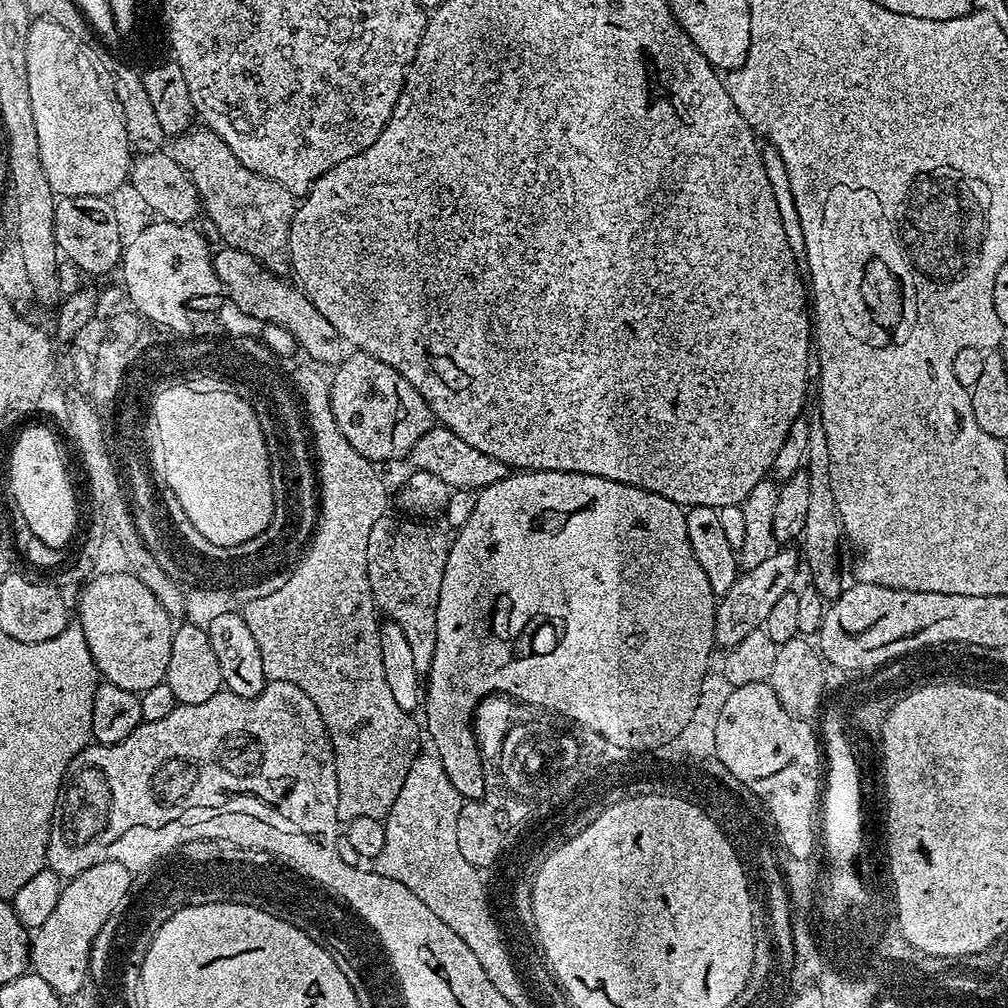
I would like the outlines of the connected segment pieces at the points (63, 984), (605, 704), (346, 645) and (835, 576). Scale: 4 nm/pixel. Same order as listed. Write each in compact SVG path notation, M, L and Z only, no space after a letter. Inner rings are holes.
M98 862L65 883L54 911L34 930L30 940L30 968L62 998L80 994L85 981L85 960L97 937L97 928L124 906L131 871L122 862Z
M516 470L516 471L513 471L513 472L512 472L512 473L511 473L511 474L510 474L510 475L508 475L508 476L507 476L507 477L506 477L506 478L502 478L502 482L494 482L494 483L493 483L493 484L491 484L491 485L490 485L490 486L486 486L486 487L485 487L485 488L481 488L481 489L479 489L479 491L477 491L477 492L476 492L476 501L475 501L475 502L474 502L474 514L470 514L470 518L469 518L469 519L468 519L468 521L466 521L466 522L465 522L465 524L463 524L463 525L462 525L462 527L460 527L460 528L459 528L459 529L458 529L458 531L457 531L457 532L456 532L456 533L455 533L455 536L454 536L454 539L453 539L453 540L452 540L452 541L451 541L451 543L449 543L449 546L448 546L448 557L447 557L447 558L446 558L446 574L442 574L442 594L441 594L441 595L440 595L440 597L439 597L439 598L438 598L438 610L437 610L437 611L436 611L436 645L435 645L435 646L434 646L434 662L433 662L433 663L432 663L432 669L431 669L431 670L429 670L429 672L427 672L427 673L426 673L426 691L425 691L425 692L424 692L424 693L423 693L423 696L422 696L422 713L423 713L423 712L424 712L424 720L425 720L425 721L424 721L424 720L423 720L423 723L424 723L424 724L425 724L425 725L426 725L426 732L427 732L427 735L428 735L428 732L429 732L429 734L430 734L430 735L432 735L432 744L433 744L433 746L432 746L432 745L431 745L431 747L432 747L432 748L433 748L433 749L434 749L434 754L435 754L435 756L437 756L437 758L438 758L438 759L440 759L440 761L441 761L441 762L442 762L442 767L443 767L443 768L445 768L445 769L446 769L446 774L447 774L447 775L448 775L448 777L449 777L449 778L450 778L450 782L454 782L454 790L458 790L458 794L459 794L459 795L460 795L460 796L463 796L463 797L464 797L464 799L465 799L465 800L483 800L483 799L485 799L485 796L486 796L486 789L485 789L485 787L484 787L484 783L483 783L483 782L482 782L482 781L480 781L480 764L476 764L476 748L472 748L472 736L468 736L468 704L472 704L472 696L476 696L476 692L480 692L480 688L492 688L492 684L500 684L500 688L508 688L508 692L509 692L509 694L510 694L510 695L512 695L512 697L514 697L514 698L515 698L515 699L516 699L516 700L517 700L517 701L520 701L520 702L523 702L523 703L524 703L524 704L525 704L525 705L527 705L527 704L529 704L529 703L530 703L530 702L531 702L531 701L532 701L532 700L540 700L540 704L552 704L552 708L560 708L560 712L568 712L568 722L571 722L571 723L572 723L572 724L573 724L573 725L576 725L576 726L579 726L579 725L580 725L580 724L592 724L592 728L594 728L594 727L595 727L595 728L597 728L597 730L599 730L599 731L600 731L600 732L608 732L608 734L607 734L607 736L608 736L608 737L609 737L609 738L610 738L610 739L611 739L611 740L616 740L616 744L637 744L637 745L638 745L638 746L639 746L639 747L643 747L643 746L651 746L651 745L652 745L652 744L653 744L653 742L654 742L654 741L656 741L656 740L665 740L665 741L667 741L667 734L671 734L671 733L677 733L677 732L679 732L679 731L681 731L681 730L682 730L682 726L686 726L686 722L690 722L690 714L694 714L694 706L695 706L695 705L696 705L696 703L698 703L698 701L700 701L700 690L701 690L701 688L703 688L703 687L705 687L705 684L706 684L706 680L704 680L704 675L706 675L706 674L707 674L707 672L708 672L708 659L710 659L710 658L711 658L711 656L712 656L712 648L713 648L713 649L714 649L714 641L715 641L715 638L716 638L716 635L715 635L715 634L714 634L714 626L715 626L715 625L716 625L716 606L717 606L717 603L718 603L718 600L717 600L717 597L715 597L715 596L713 596L713 594L712 594L712 591L711 591L711 590L710 590L710 582L706 582L706 573L704 573L704 572L703 572L703 571L702 571L702 566L698 566L698 558L694 558L694 550L690 550L690 534L686 534L686 518L685 518L685 517L684 517L684 513L685 513L685 509L684 509L684 508L683 508L683 507L681 507L681 505L678 505L678 504L675 504L675 503L674 503L674 502L670 502L670 498L662 498L662 497L661 497L661 496L659 496L659 495L658 495L658 494L654 494L654 493L653 493L653 492L647 492L647 491L646 491L646 490L642 490L642 489L641 489L641 488L635 488L635 487L634 487L634 486L630 486L630 485L629 485L629 484L623 484L623 483L622 483L622 482L610 482L610 481L609 481L609 480L607 480L607 479L606 479L606 478L598 478L598 477L597 477L597 476L591 476L591 475L590 475L590 474L578 474L578 473L577 473L577 472L529 472L529 471L527 471L527 470Z
M336 442L336 460L324 466L324 472L318 477L320 513L316 520L314 516L314 527L299 571L275 595L254 598L242 608L246 626L250 626L254 642L258 642L262 670L268 679L298 686L298 690L302 690L306 698L318 706L318 714L322 714L322 722L334 750L334 766L338 770L336 820L340 822L358 818L383 821L390 806L394 806L394 798L398 798L398 790L402 790L402 782L406 782L406 774L410 774L414 758L422 751L422 728L417 717L398 706L386 682L380 645L381 621L376 620L378 609L370 590L370 578L366 574L366 546L370 542L370 530L374 530L374 522L378 522L378 518L382 518L390 508L390 494L383 488L376 467L373 461L358 454L348 443Z
M818 404L811 408L806 414L809 427L808 460L806 462L810 476L809 509L807 509L806 522L800 538L800 550L805 567L810 568L811 587L818 590L826 602L831 602L841 595L846 584L845 580L842 580L840 568L840 540L842 544L844 535L840 525L840 515L837 512L837 503L834 499L833 483L830 480L830 448L827 445L822 410Z

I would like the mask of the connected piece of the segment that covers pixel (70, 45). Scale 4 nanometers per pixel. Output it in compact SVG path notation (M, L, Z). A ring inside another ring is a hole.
M52 20L31 21L26 34L30 110L34 112L42 167L55 195L108 198L128 180L130 145L113 97L84 52L85 45L79 44L70 30L62 30Z

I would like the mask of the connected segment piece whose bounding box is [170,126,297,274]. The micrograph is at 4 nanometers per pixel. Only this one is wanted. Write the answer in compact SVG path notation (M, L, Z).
M192 126L187 132L175 137L171 141L172 148L170 144L170 154L174 162L178 162L178 166L182 166L184 173L194 182L200 195L203 215L205 217L208 215L209 222L216 227L217 234L224 239L223 243L227 247L240 248L246 254L252 255L258 263L267 265L269 271L277 274L283 273L289 263L288 235L292 225L292 215L297 209L294 197L285 188L278 186L278 182L254 174L246 166L242 166L242 162L238 162L230 146L226 146L226 142L222 142L220 135L213 132L211 128L199 127Z

